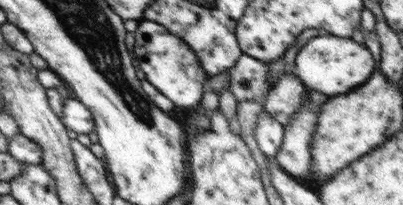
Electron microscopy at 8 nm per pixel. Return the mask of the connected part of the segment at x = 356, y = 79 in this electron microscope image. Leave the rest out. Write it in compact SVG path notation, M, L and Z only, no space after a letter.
M323 35L311 38L299 49L296 56L295 75L308 90L315 90L327 97L349 93L363 86L374 74L375 60L366 45L353 39L337 35Z

